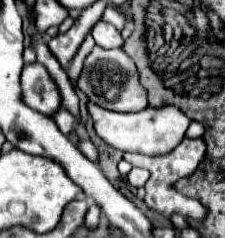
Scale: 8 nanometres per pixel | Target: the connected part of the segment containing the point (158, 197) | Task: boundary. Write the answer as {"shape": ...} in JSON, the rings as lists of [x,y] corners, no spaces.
{"shape":[[[184,139],[176,149],[172,149],[166,155],[150,157],[150,155],[140,155],[140,153],[124,153],[124,159],[134,167],[144,167],[150,171],[150,179],[146,183],[146,197],[144,197],[150,209],[158,211],[164,217],[170,217],[172,213],[180,213],[184,217],[202,217],[202,213],[206,213],[206,209],[202,209],[202,203],[200,201],[180,201],[180,195],[172,185],[178,179],[194,173],[198,161],[202,161],[202,153],[206,153],[206,145],[202,139]]]}

